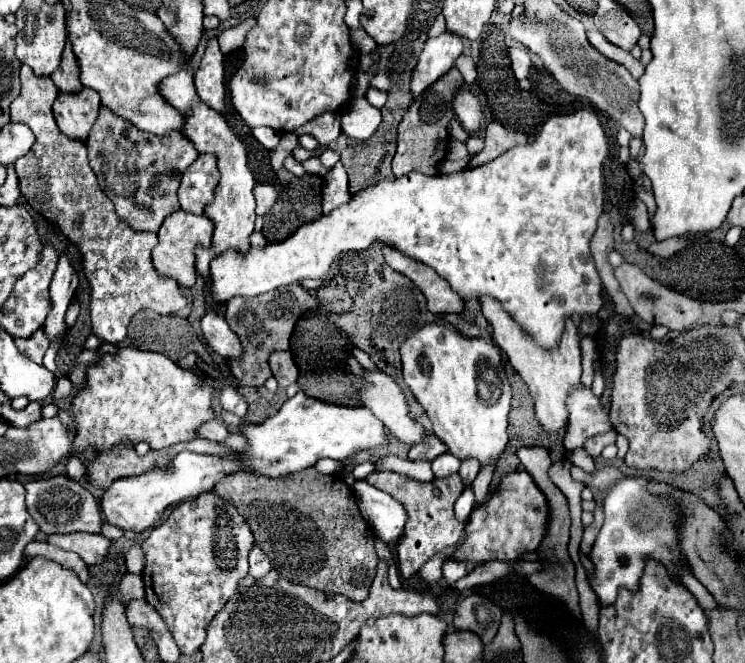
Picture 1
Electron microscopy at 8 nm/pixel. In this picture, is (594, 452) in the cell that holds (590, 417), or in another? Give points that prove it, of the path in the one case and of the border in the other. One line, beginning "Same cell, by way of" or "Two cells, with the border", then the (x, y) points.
Two cells, with the border (583, 448), (584, 443), (587, 439), (601, 433), (609, 432), (612, 429)

